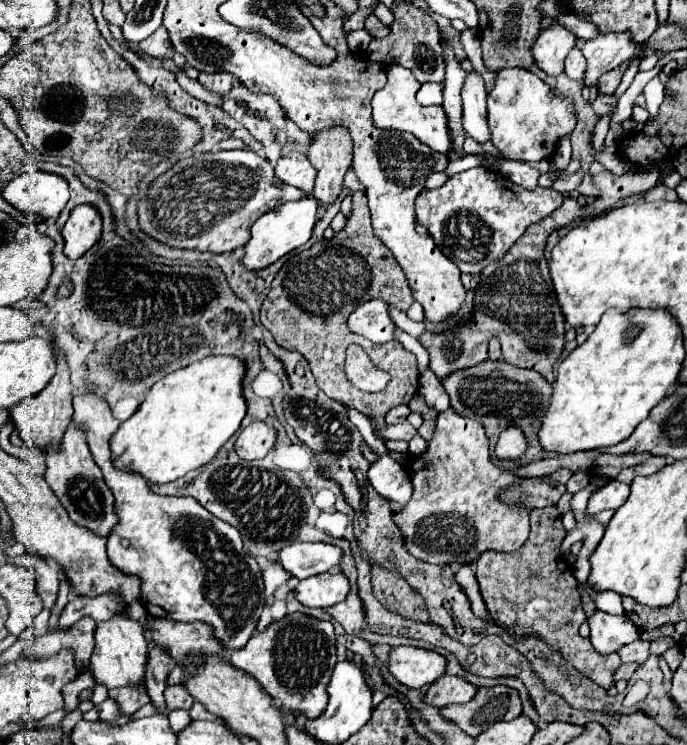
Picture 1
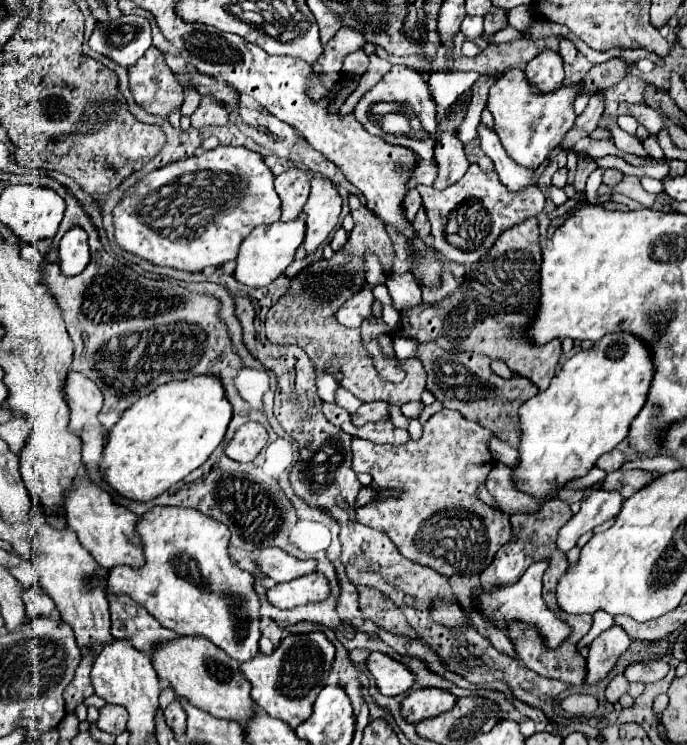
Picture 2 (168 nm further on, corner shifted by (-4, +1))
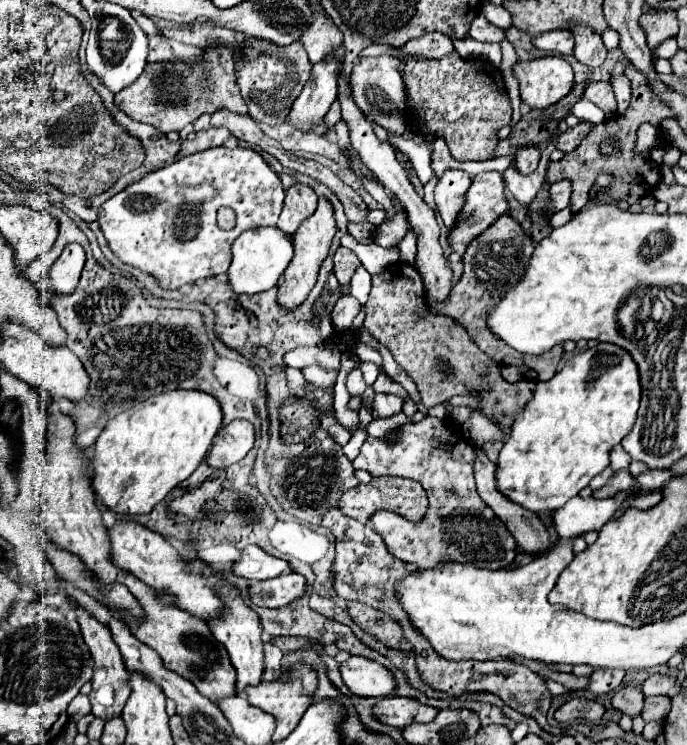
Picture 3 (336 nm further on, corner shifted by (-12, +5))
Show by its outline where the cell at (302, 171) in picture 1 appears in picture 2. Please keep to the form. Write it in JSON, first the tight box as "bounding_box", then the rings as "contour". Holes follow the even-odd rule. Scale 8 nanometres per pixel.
{"bounding_box":[276,166,310,222],"contour":[[[290,166],[284,174],[276,178],[276,194],[280,196],[282,208],[280,222],[290,222],[292,218],[298,218],[310,194],[310,182],[306,178],[306,172]]]}

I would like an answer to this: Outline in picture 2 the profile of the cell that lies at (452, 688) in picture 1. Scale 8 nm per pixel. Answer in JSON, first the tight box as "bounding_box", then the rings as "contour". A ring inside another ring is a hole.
{"bounding_box":[400,688,458,724],"contour":[[[422,688],[422,690],[408,692],[408,696],[400,704],[400,710],[406,722],[416,724],[426,718],[436,718],[438,714],[448,712],[456,704],[456,700],[458,698],[446,690]]]}

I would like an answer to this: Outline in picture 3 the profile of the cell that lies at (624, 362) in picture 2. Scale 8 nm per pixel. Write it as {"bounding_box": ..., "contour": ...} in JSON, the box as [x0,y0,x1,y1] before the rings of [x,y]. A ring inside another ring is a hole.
{"bounding_box":[496,342,640,512],"contour":[[[600,342],[586,352],[574,354],[554,378],[536,384],[536,392],[522,414],[512,424],[510,438],[500,450],[496,462],[496,486],[512,502],[522,504],[528,510],[546,512],[562,508],[574,498],[588,482],[610,464],[610,450],[622,442],[632,430],[640,404],[640,372],[630,352],[622,346]]]}

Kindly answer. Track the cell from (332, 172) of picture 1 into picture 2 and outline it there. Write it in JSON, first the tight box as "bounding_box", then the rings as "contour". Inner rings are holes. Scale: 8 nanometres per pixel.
{"bounding_box":[302,178,342,256],"contour":[[[316,178],[310,184],[310,198],[302,210],[306,222],[306,236],[302,248],[306,256],[314,254],[318,246],[324,244],[328,234],[336,228],[340,210],[342,210],[342,198],[336,192],[334,184],[326,178]]]}

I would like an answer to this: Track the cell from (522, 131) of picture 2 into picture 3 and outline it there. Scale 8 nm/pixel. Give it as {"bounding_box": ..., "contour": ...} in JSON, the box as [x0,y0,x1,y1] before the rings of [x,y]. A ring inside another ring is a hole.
{"bounding_box":[516,146,540,172],"contour":[[[522,146],[516,152],[516,168],[522,172],[532,172],[538,166],[540,160],[540,148],[538,146]]]}

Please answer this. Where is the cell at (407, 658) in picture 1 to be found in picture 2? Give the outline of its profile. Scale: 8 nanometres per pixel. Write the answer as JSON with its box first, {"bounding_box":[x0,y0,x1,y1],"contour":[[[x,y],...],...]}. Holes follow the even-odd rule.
{"bounding_box":[366,652,416,696],"contour":[[[370,652],[366,666],[374,678],[376,688],[384,696],[406,694],[406,690],[410,690],[410,686],[416,680],[416,676],[406,666],[402,666],[400,662],[392,660],[390,656],[386,656],[382,652]]]}

